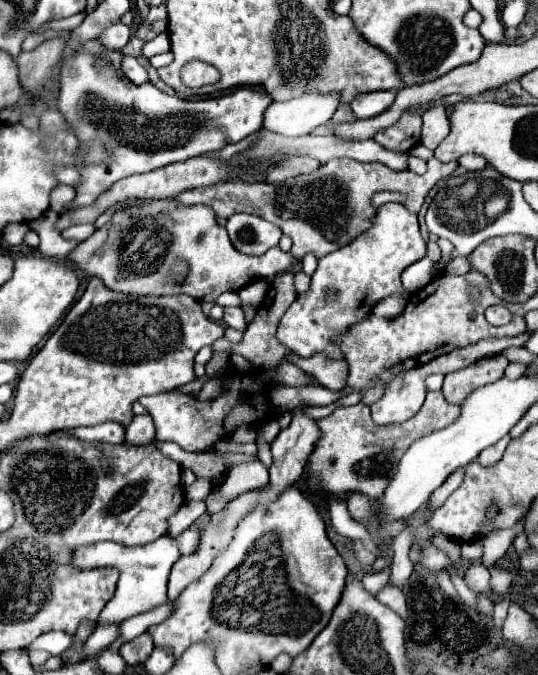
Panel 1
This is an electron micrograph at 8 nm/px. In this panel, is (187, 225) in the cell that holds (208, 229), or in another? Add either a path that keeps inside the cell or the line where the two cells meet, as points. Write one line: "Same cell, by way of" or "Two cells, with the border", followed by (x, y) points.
Same cell, by way of (197, 225)

